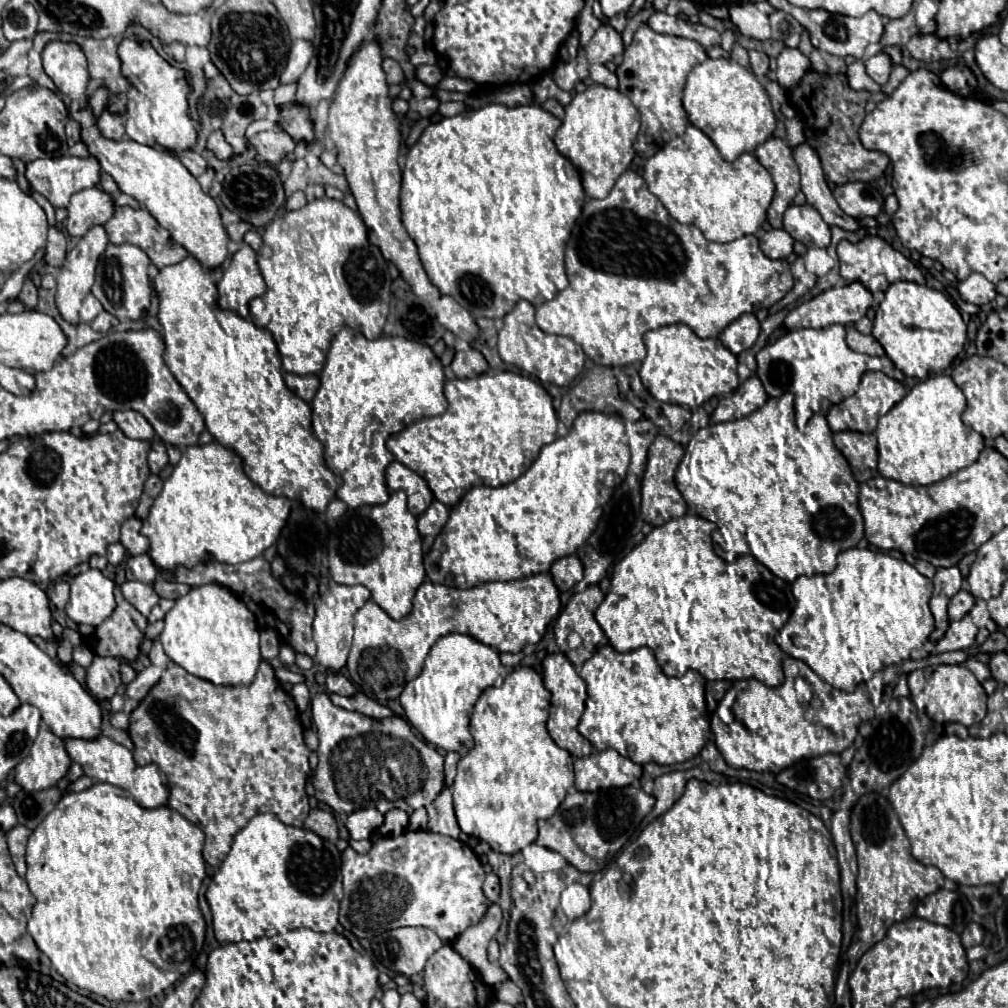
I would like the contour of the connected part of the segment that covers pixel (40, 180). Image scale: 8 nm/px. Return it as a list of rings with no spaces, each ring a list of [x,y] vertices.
[[[55,157],[55,159],[37,159],[37,161],[31,161],[27,163],[27,181],[39,191],[43,193],[55,207],[67,207],[69,205],[69,199],[71,195],[83,191],[83,189],[89,189],[89,187],[95,187],[99,185],[101,181],[101,167],[99,167],[99,161],[95,157]]]

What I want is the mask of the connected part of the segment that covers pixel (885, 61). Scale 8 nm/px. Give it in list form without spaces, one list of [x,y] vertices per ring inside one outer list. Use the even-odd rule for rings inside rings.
[[[879,51],[879,53],[875,53],[873,57],[869,57],[867,61],[865,61],[865,71],[867,71],[867,75],[875,81],[875,83],[879,83],[879,85],[885,85],[887,81],[889,81],[889,73],[891,73],[891,59],[889,59],[889,55],[885,53],[885,51]]]

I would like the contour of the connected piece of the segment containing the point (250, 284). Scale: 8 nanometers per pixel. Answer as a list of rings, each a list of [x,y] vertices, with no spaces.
[[[241,243],[239,251],[233,255],[231,263],[223,269],[217,281],[217,305],[239,317],[247,317],[249,301],[263,295],[265,289],[267,285],[259,273],[255,251],[247,243]]]

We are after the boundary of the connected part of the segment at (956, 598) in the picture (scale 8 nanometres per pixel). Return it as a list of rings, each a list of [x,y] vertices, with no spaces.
[[[961,589],[949,601],[949,619],[951,621],[959,621],[963,615],[967,615],[971,611],[973,605],[975,605],[975,597],[969,591]]]

